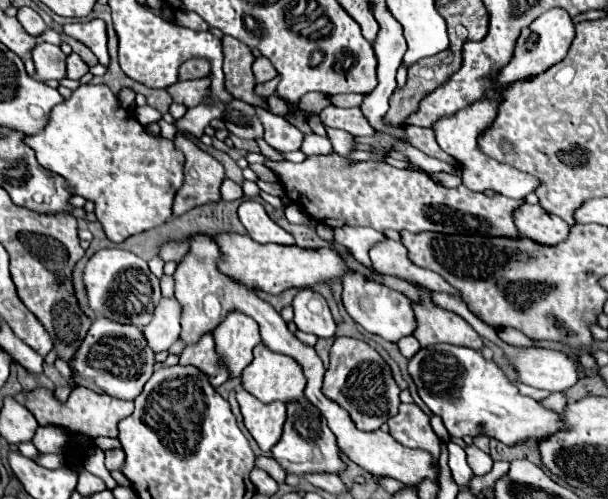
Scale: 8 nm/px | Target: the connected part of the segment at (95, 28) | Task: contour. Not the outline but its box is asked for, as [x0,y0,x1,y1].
[63,20,109,66]

